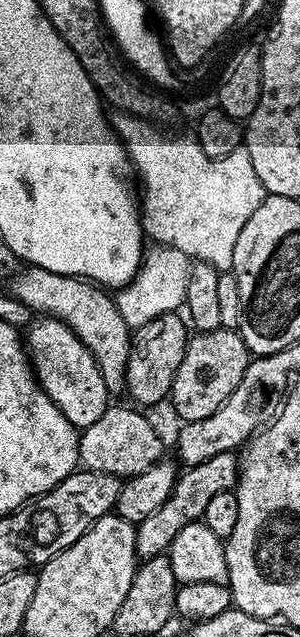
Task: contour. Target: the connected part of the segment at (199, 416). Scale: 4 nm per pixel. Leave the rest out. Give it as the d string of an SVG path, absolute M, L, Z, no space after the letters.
M219 329L195 334L187 342L184 361L180 361L180 369L176 369L168 396L168 403L174 406L179 420L182 423L195 423L204 421L204 417L212 417L212 413L216 413L216 409L220 409L220 405L232 397L236 385L240 385L251 358L250 350L237 330Z

